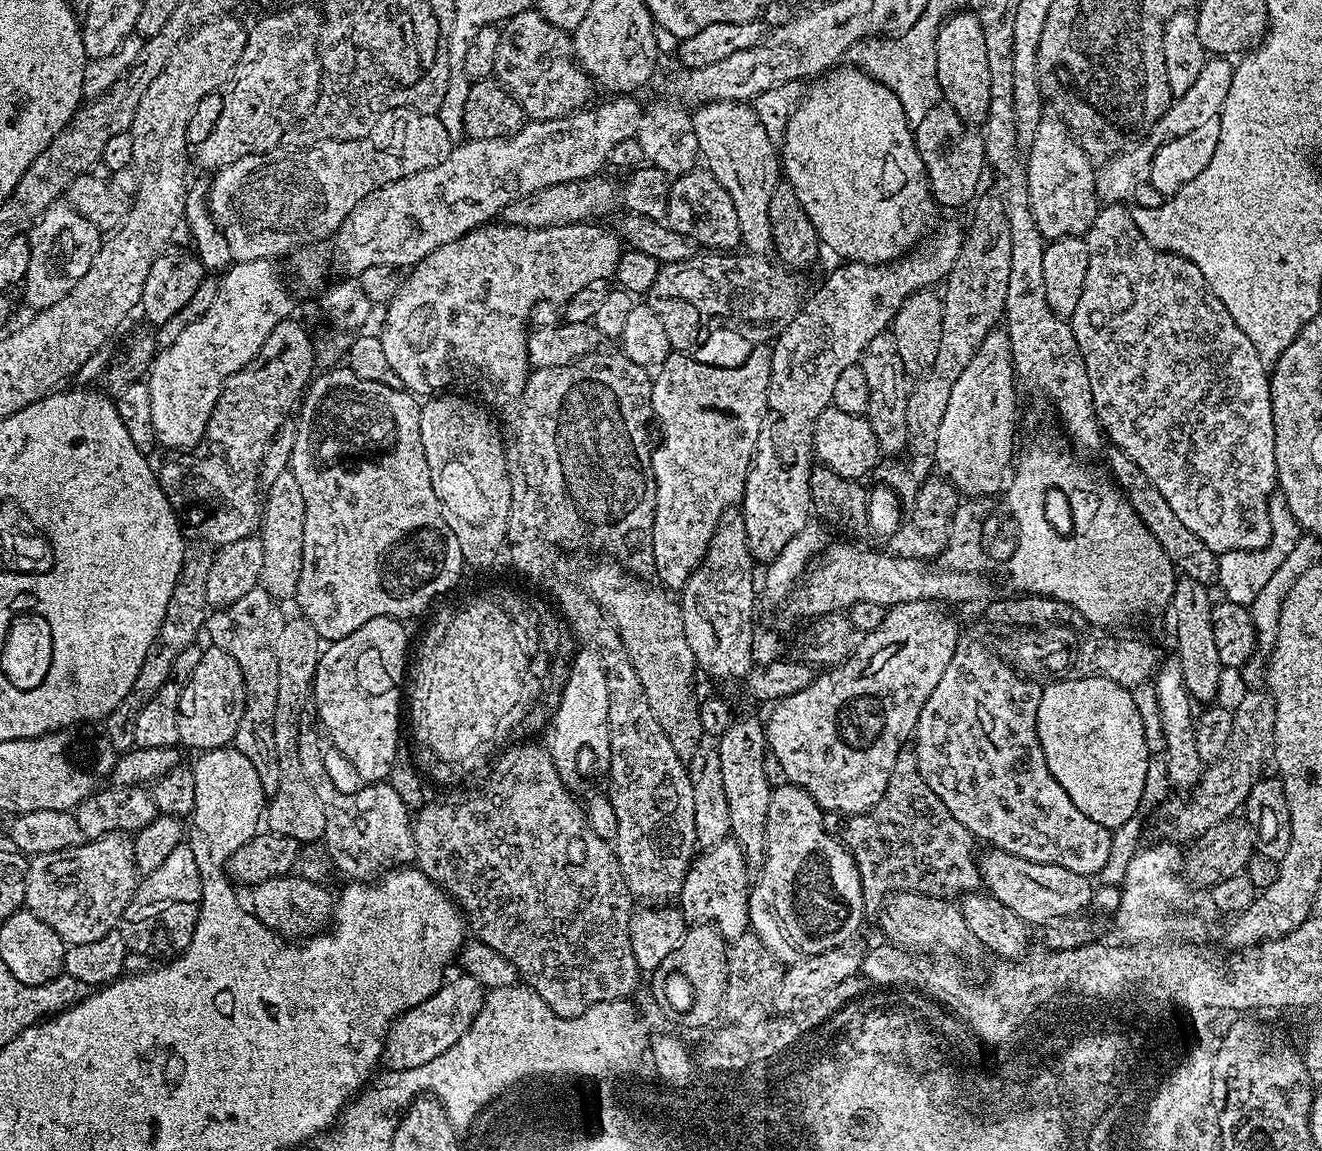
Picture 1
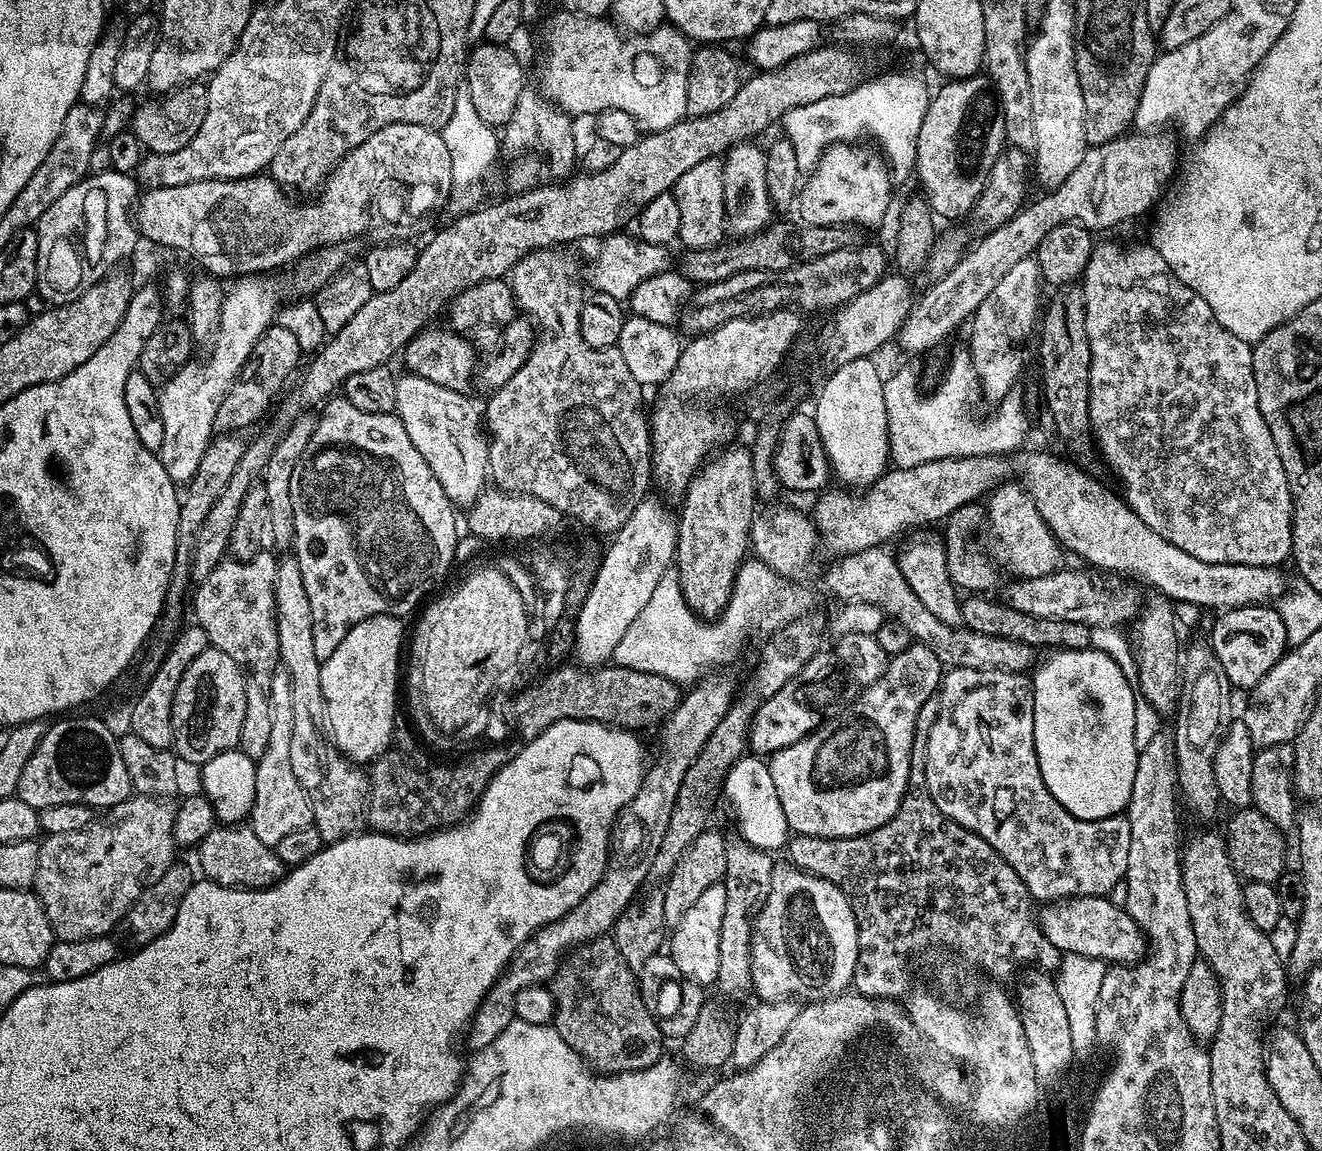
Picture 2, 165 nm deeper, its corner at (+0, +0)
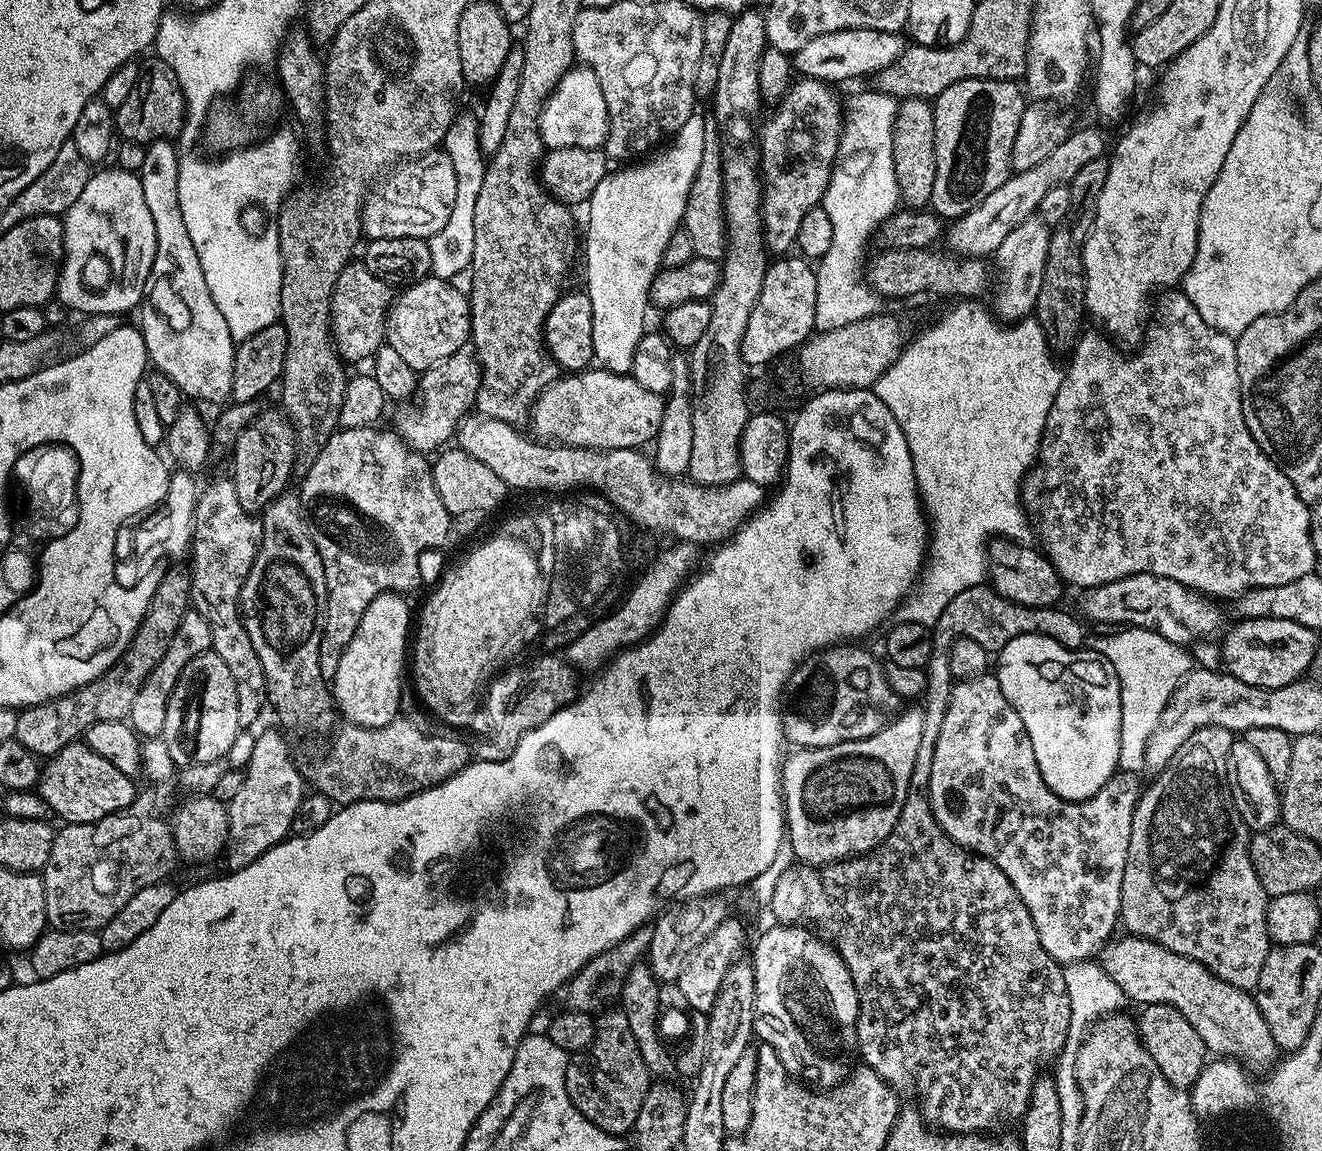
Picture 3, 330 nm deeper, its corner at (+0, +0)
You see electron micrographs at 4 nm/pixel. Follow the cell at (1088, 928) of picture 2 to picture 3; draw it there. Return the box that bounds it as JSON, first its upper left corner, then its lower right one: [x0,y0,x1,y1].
[1102,934,1278,1070]

